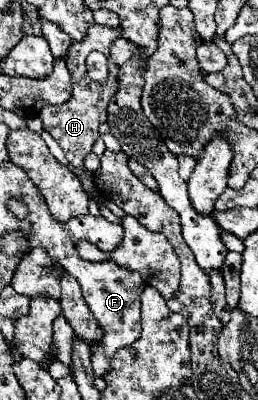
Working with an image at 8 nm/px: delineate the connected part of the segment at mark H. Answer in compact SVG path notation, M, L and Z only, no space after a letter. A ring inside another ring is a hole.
M91 25L87 35L81 41L75 41L67 53L67 69L71 73L71 83L73 83L73 93L71 93L69 101L65 101L63 105L45 105L39 111L39 119L43 123L43 129L49 131L53 135L53 139L61 145L61 149L67 155L69 165L73 165L75 169L81 169L81 171L85 171L83 159L91 153L93 143L99 139L99 125L107 121L107 103L111 101L111 97L117 91L117 75L113 71L105 83L95 83L87 77L83 51L101 51L105 57L109 57L111 43L115 39L119 39L121 35L123 35L121 27Z

